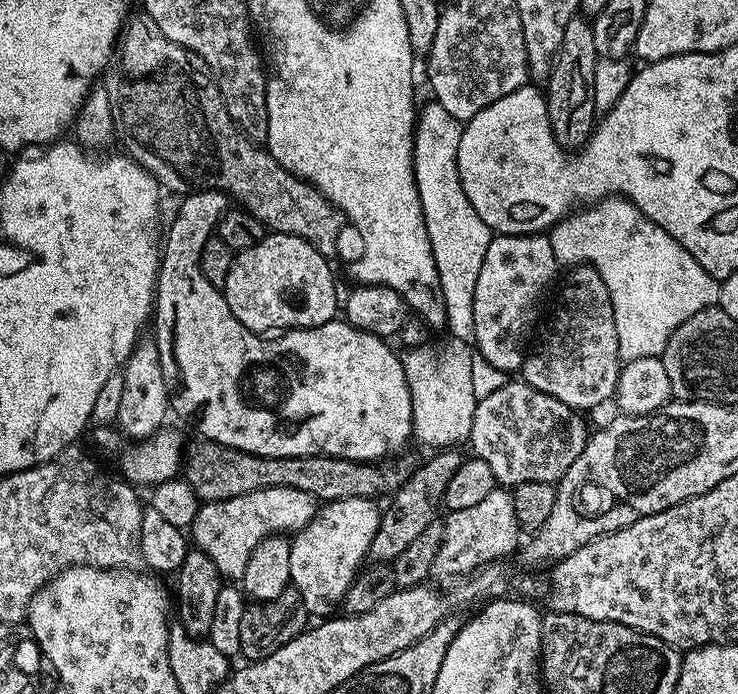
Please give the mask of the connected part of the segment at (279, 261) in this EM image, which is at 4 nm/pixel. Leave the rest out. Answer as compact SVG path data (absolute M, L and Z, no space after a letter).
M269 231L259 242L254 246L250 246L246 250L235 253L232 257L232 265L230 266L230 274L226 274L226 282L222 289L226 302L228 303L228 311L231 319L235 323L246 326L251 332L257 334L268 334L273 330L291 330L293 328L313 328L314 326L322 326L323 324L333 323L335 314L338 312L338 300L336 304L336 280L332 277L332 268L328 265L329 257L323 252L319 252L309 240L302 236L295 236L294 234L286 232Z

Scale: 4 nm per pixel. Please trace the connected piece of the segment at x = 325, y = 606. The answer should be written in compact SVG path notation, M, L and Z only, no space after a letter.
M367 496L327 501L312 520L291 537L290 584L300 592L306 610L313 617L327 617L331 613L328 611L336 608L347 594L358 572L356 566L365 559L380 525L382 508L376 504L379 503Z

